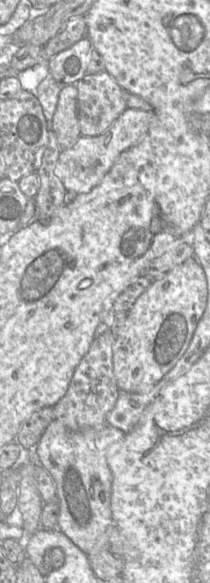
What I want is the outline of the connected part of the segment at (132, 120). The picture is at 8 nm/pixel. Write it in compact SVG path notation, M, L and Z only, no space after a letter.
M127 107L104 133L98 136L81 136L73 147L61 150L55 174L66 191L76 194L90 192L102 181L120 154L137 144L147 134L153 119L152 111Z

